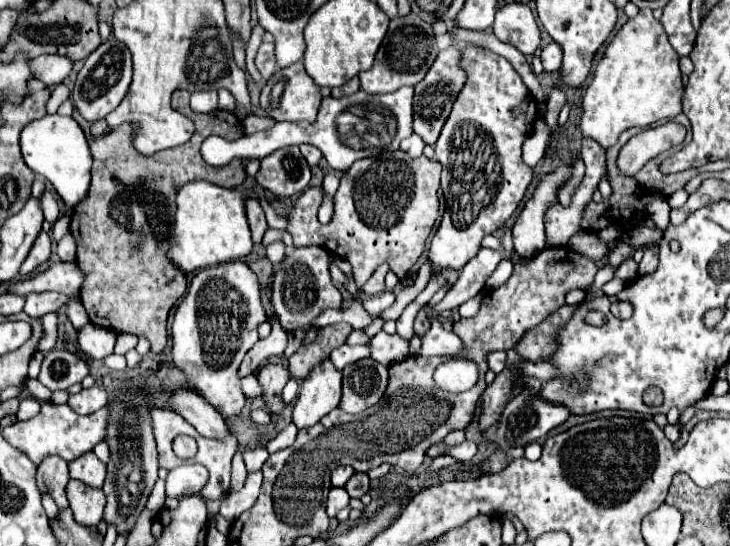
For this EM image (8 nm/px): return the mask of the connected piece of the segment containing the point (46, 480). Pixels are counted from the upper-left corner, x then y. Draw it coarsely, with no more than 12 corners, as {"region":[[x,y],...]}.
{"region":[[53,455],[37,467],[37,487],[67,509],[67,461]]}

